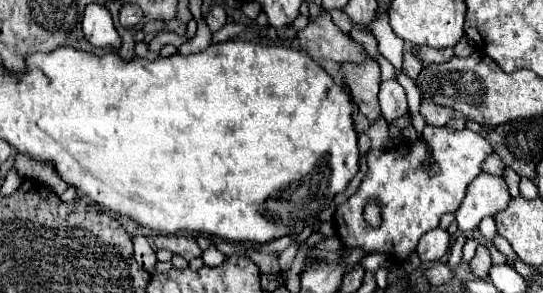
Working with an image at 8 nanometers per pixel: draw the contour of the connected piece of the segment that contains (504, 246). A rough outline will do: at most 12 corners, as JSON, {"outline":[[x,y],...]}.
{"outline":[[495,236],[493,242],[496,248],[509,261],[516,259],[511,245],[504,237]]}

